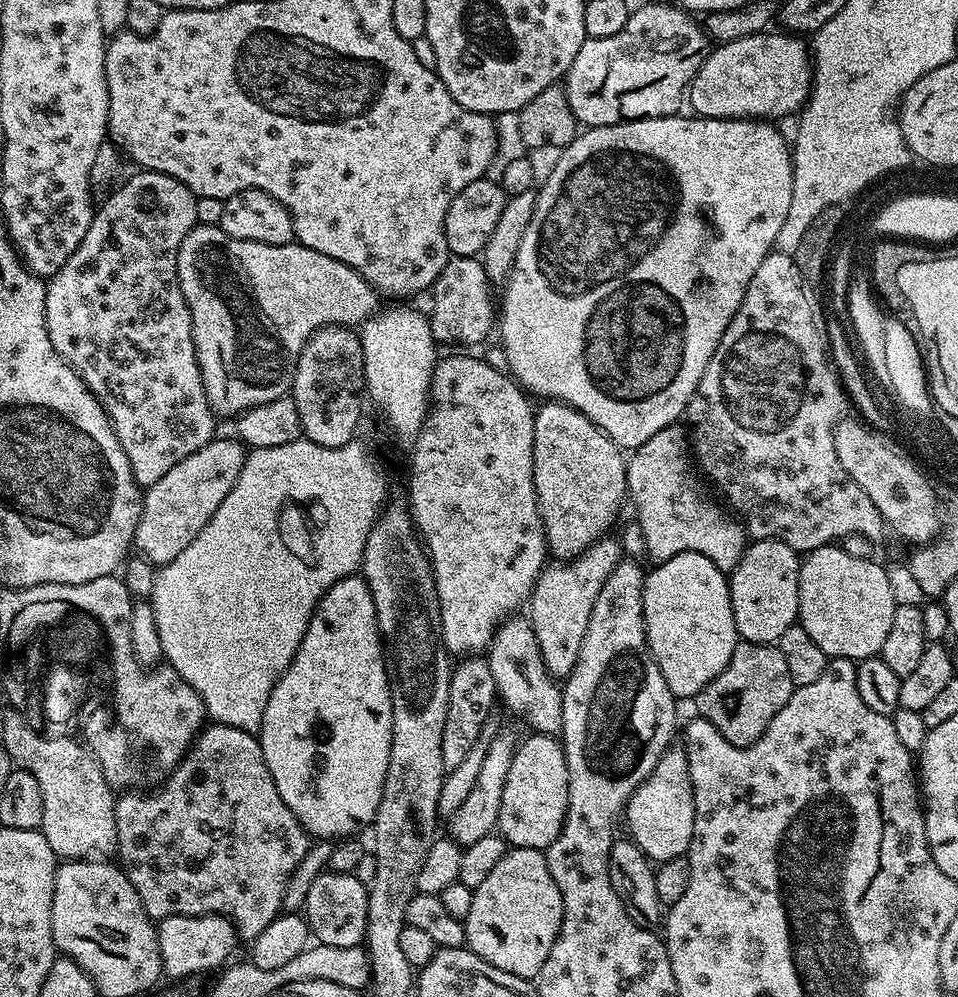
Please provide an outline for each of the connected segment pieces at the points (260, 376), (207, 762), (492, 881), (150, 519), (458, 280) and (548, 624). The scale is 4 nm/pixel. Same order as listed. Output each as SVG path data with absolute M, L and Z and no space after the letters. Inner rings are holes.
M197 223L196 227L182 238L178 258L178 282L182 286L182 294L186 298L186 306L190 306L190 322L194 334L194 350L198 354L198 366L202 374L202 386L206 390L206 398L210 402L213 413L217 417L229 416L235 418L240 413L250 410L254 406L262 406L266 402L274 402L274 398L289 395L292 379L298 366L298 358L306 346L306 342L320 328L352 328L363 325L364 321L376 315L378 305L378 293L362 274L358 274L350 266L338 262L334 258L326 258L326 254L318 254L318 250L310 250L298 243L283 244L282 246L270 246L262 242L242 242L238 238L230 238L217 225Z
M215 722L209 723L197 735L196 739L192 741L192 747L180 761L180 765L155 790L149 791L147 794L117 795L114 822L118 830L116 852L118 857L120 856L119 863L122 865L124 873L130 878L134 890L138 890L138 898L142 898L142 906L153 921L159 922L168 916L227 916L232 925L236 927L237 937L244 942L258 938L258 934L262 934L262 930L266 930L266 926L270 926L270 922L274 922L276 917L281 915L288 883L295 868L306 856L310 845L308 831L304 829L302 822L298 822L298 818L294 818L290 806L286 806L286 802L282 802L282 794L278 794L278 786L274 786L274 778L266 766L266 758L262 754L259 739L246 730L238 730L234 726ZM240 848L244 852L249 852L249 856L245 858L241 868Z
M509 847L504 857L494 865L494 870L490 870L482 886L472 889L472 893L474 902L470 902L470 914L466 914L463 921L467 951L490 962L490 966L498 966L498 970L506 970L506 974L518 974L518 978L535 981L564 921L562 894L558 890L558 882L554 882L550 874L547 855L539 848Z
M214 438L202 450L194 450L194 454L170 466L169 472L143 493L134 548L152 565L163 566L178 558L194 542L198 530L210 522L214 510L222 506L222 498L234 490L234 482L242 474L246 448L239 439L231 439Z
M473 256L451 257L442 274L438 276L432 287L429 289L428 298L430 304L426 307L426 315L431 326L432 336L437 343L443 344L478 344L484 341L488 334L493 333L496 324L496 304L490 294L492 285L486 278L483 261Z
M605 534L594 541L582 554L563 562L552 562L545 567L526 604L526 617L532 624L545 666L553 678L566 678L578 662L582 642L586 638L586 626L590 626L590 614L594 602L606 586L606 578L622 559L620 544Z

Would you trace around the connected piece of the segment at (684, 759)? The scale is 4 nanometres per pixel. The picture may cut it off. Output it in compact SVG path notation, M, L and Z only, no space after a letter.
M683 747L668 748L658 766L641 782L628 800L627 820L627 833L649 860L663 862L687 853L694 834L694 790L690 780L688 754Z

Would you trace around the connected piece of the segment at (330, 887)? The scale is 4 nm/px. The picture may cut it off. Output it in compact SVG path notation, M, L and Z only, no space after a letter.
M331 870L320 872L306 893L302 909L315 943L361 947L368 935L368 890L369 885L362 883L353 873Z

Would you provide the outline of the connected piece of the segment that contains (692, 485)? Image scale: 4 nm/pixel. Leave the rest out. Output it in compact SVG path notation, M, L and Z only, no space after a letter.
M673 426L658 430L654 438L646 438L646 442L642 442L642 446L638 446L627 457L630 504L636 507L636 520L640 523L644 544L653 556L653 561L669 560L683 552L697 552L710 558L710 562L714 562L714 566L721 568L725 574L731 574L744 557L744 549L748 547L750 537L735 515L729 514L719 503L716 505L708 497L708 492L704 489L705 481L698 475L698 468L690 451L689 437L685 429L681 428Z

